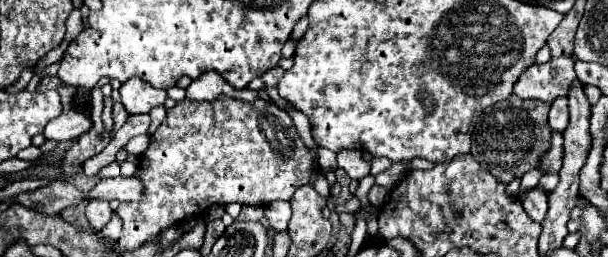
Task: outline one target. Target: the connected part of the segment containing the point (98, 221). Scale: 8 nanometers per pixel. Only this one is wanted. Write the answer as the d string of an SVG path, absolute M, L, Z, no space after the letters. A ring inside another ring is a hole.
M90 200L88 202L86 218L88 218L90 228L94 228L96 232L102 230L110 222L110 216L112 216L112 210L110 210L106 200Z

